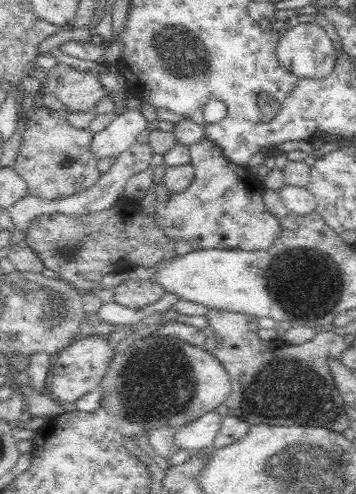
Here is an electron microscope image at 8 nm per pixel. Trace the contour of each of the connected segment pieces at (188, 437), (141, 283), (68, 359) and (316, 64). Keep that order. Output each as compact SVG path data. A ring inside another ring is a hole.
M215 410L200 415L196 420L175 428L173 443L182 450L210 448L220 430L222 419L223 416Z
M128 279L114 287L113 300L124 308L142 310L165 294L165 290L151 279Z
M77 335L64 350L60 351L60 354L56 355L56 359L52 360L46 383L48 391L54 394L54 398L58 398L58 402L61 404L75 403L87 392L99 388L115 353L114 346L106 339L103 336L82 337Z
M314 22L288 28L277 46L280 64L300 78L323 79L333 71L337 54L327 32Z

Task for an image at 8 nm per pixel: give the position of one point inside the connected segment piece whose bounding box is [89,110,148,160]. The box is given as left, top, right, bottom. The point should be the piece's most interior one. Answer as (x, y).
(123, 130)

